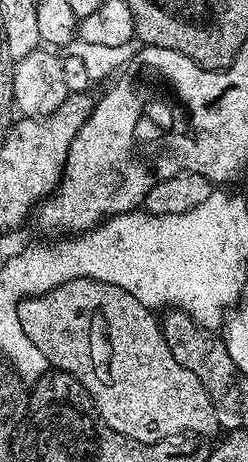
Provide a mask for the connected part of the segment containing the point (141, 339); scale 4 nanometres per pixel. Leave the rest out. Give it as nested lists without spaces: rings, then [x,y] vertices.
[[[75,279],[58,285],[52,291],[47,291],[45,295],[31,295],[29,299],[20,300],[16,312],[26,337],[30,337],[30,341],[34,341],[34,345],[38,345],[40,352],[48,358],[49,364],[55,370],[68,371],[88,390],[90,397],[96,403],[96,408],[102,417],[102,421],[106,421],[106,425],[110,425],[110,429],[114,429],[123,435],[128,435],[134,441],[142,441],[143,443],[153,443],[159,439],[169,437],[212,435],[215,431],[219,432],[221,430],[218,417],[214,413],[214,405],[210,401],[202,381],[198,381],[198,377],[194,377],[194,373],[190,373],[190,369],[186,369],[186,365],[178,365],[178,361],[174,361],[174,353],[170,353],[170,345],[166,345],[166,337],[164,336],[161,320],[159,318],[155,319],[152,316],[155,314],[146,305],[142,305],[142,301],[138,301],[138,297],[134,297],[126,289],[122,289],[118,285],[103,283],[97,279]]]

